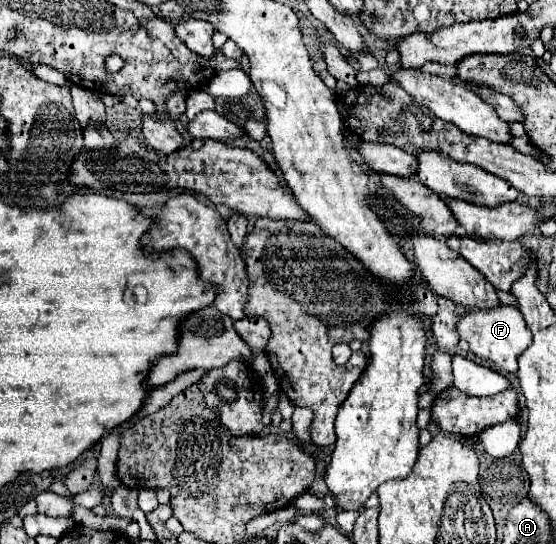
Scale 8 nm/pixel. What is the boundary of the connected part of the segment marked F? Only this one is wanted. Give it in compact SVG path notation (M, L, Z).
M495 305L491 309L471 309L467 315L459 319L459 337L469 343L469 349L483 357L489 359L497 365L501 371L517 371L517 359L519 355L531 345L531 331L527 329L527 323L523 321L523 315L517 307L513 305Z

